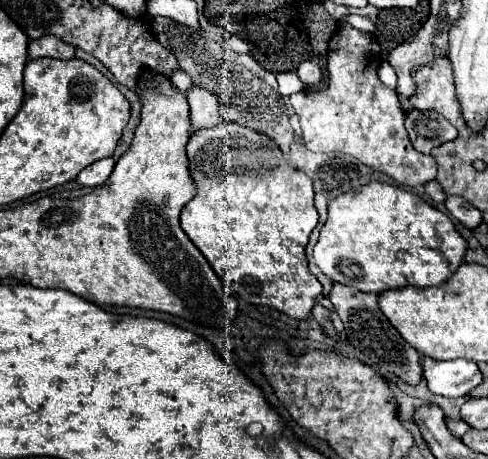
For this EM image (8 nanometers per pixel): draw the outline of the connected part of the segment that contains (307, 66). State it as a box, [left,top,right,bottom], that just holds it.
[297,61,321,87]

